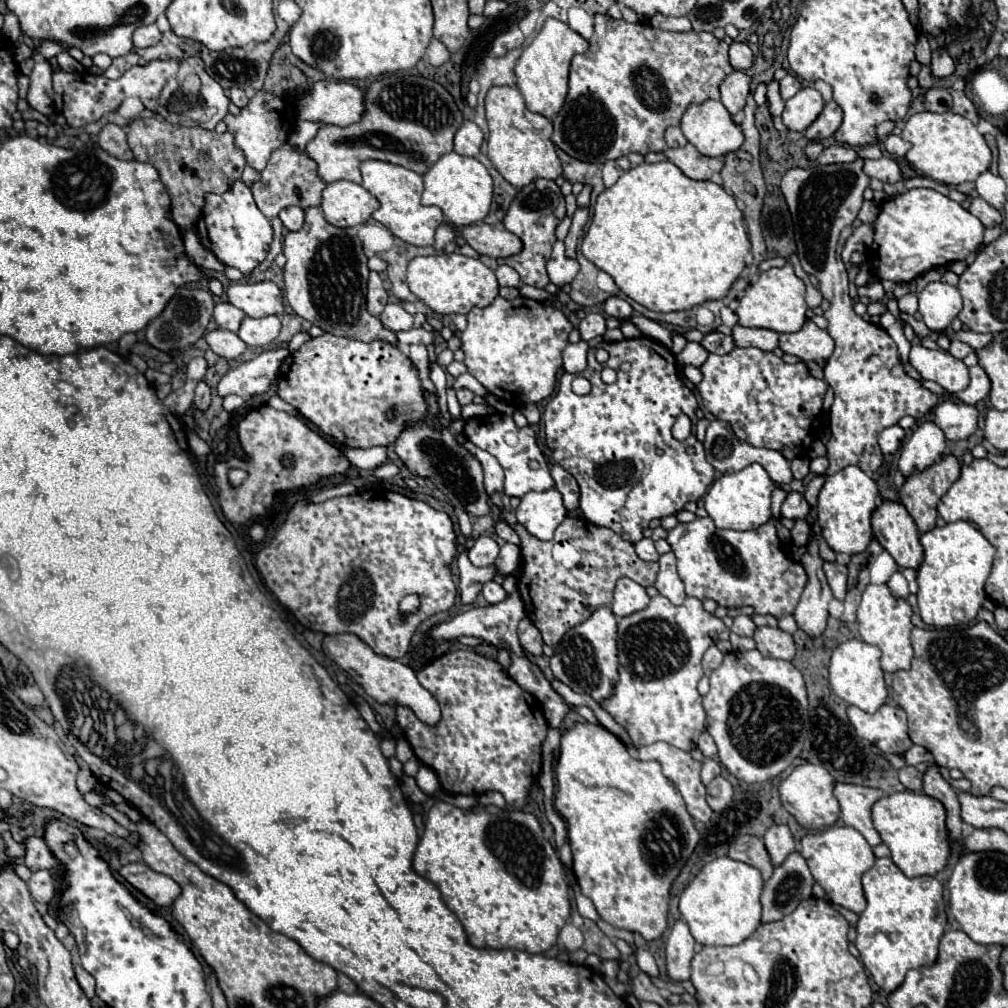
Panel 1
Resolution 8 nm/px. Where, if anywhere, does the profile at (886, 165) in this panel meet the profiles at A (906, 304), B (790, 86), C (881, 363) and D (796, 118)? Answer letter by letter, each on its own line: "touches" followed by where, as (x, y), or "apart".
A: apart
B: apart
C: touches (864, 170)
D: apart

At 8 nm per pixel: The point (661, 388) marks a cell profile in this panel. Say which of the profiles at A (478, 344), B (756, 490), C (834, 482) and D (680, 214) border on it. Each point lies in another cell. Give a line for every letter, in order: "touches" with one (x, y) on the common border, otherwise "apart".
A: touches (555, 388)
B: touches (708, 489)
C: apart
D: apart

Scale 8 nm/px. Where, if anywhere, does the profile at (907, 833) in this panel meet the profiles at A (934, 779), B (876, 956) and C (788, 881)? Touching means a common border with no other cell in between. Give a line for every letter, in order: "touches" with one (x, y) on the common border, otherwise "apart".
A: touches (945, 814)
B: touches (904, 872)
C: apart

